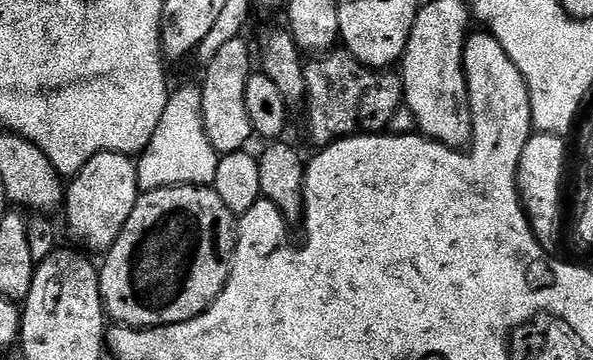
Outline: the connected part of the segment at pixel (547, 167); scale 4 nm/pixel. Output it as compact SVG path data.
M539 132L531 135L518 167L518 196L526 217L534 227L534 236L548 253L557 253L558 239L562 236L562 175L566 172L566 143L561 136Z

